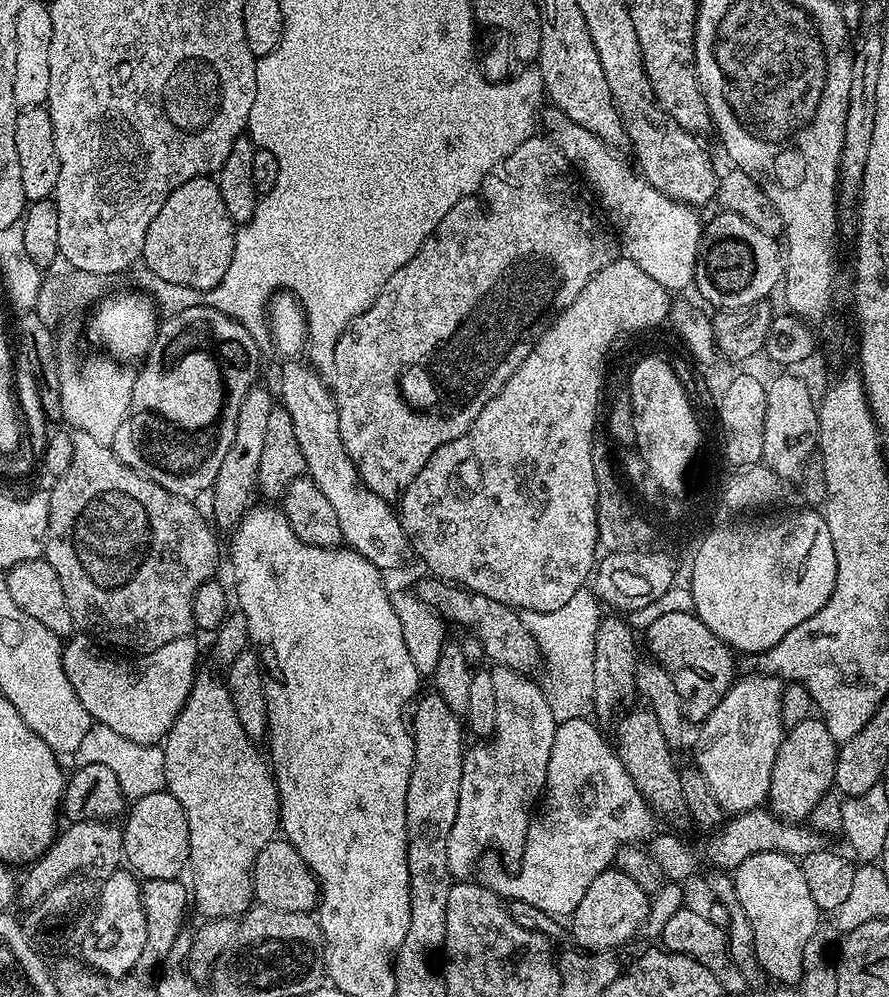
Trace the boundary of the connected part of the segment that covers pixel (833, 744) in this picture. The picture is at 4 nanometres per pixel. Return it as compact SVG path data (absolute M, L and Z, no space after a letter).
M819 718L803 720L785 731L770 774L767 803L773 815L785 821L807 821L810 810L822 802L826 793L833 791L837 749L838 742Z

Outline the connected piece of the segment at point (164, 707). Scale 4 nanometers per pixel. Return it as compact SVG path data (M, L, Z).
M76 634L63 645L64 669L66 678L70 678L70 686L78 694L78 700L92 716L97 724L105 724L122 738L136 743L155 745L163 741L168 731L174 726L178 714L186 706L186 698L194 686L198 675L196 663L200 660L200 648L192 636L183 636L174 642L166 642L166 646L158 646L158 650L133 655L128 660L119 660L116 656L107 656L96 648L91 648L89 637Z

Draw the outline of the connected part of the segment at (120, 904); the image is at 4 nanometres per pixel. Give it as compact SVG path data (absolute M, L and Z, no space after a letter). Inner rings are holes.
M128 870L115 872L99 885L100 896L98 892L98 903L90 920L90 942L83 945L82 959L107 976L127 977L136 967L142 946L146 946L146 914L142 910L140 886L141 881Z

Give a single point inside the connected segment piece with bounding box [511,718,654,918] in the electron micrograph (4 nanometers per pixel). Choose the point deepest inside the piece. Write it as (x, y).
(591, 808)

